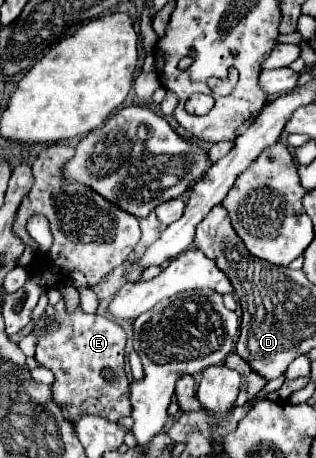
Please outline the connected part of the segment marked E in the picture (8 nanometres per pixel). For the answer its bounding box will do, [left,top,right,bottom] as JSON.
[31,299,131,423]

